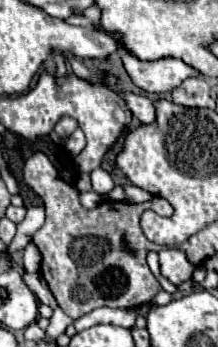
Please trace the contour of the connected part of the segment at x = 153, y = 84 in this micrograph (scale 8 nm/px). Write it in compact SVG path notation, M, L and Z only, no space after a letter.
M112 33L112 37L118 43L116 53L122 59L130 79L134 81L134 85L148 93L168 93L174 87L178 87L178 83L182 83L186 77L198 77L198 73L180 59L168 57L156 61L142 61L122 45L120 33Z

